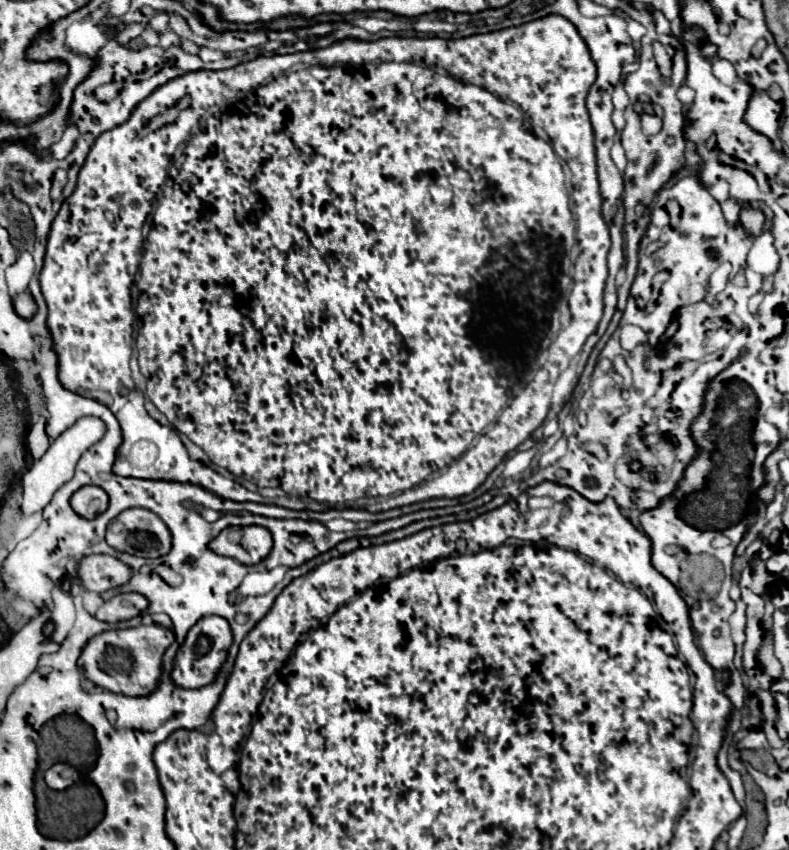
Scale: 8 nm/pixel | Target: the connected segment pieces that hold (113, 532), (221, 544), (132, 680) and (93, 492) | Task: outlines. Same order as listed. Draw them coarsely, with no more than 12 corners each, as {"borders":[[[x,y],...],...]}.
{"borders":[[[147,508],[107,526],[107,544],[141,558],[171,550],[171,532]],[[229,526],[209,542],[219,556],[259,564],[273,548],[263,526]],[[159,624],[107,630],[77,668],[103,690],[157,688],[173,632]],[[97,486],[79,488],[71,508],[83,518],[105,512],[109,496]]]}

